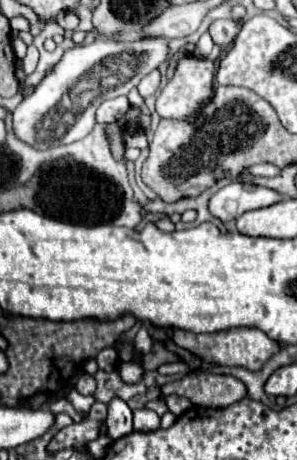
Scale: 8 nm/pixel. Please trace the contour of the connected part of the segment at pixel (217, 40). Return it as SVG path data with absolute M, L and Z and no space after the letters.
M221 19L221 21L215 21L211 27L209 27L209 33L213 37L213 43L219 45L221 49L227 49L235 35L239 33L239 27L243 25L243 21L235 21L235 19Z

